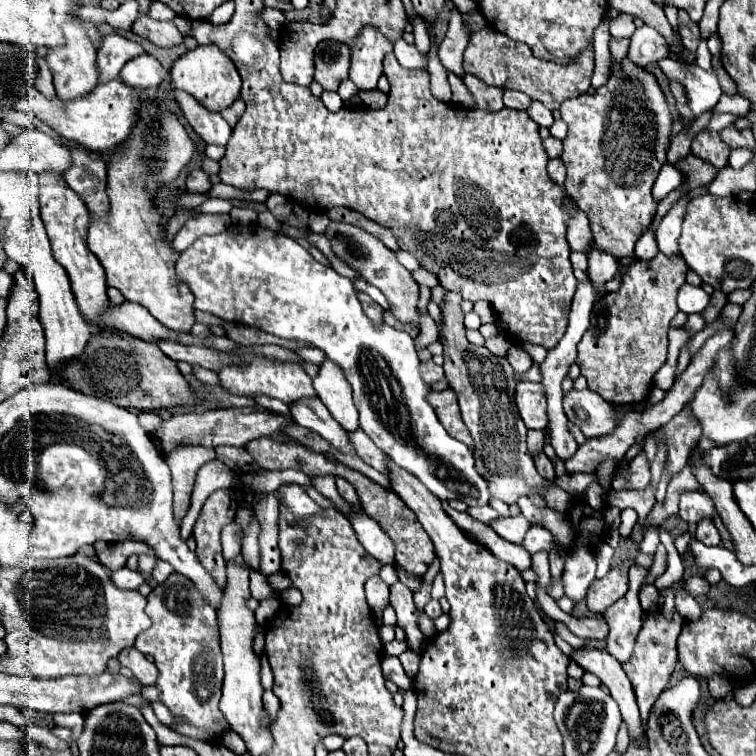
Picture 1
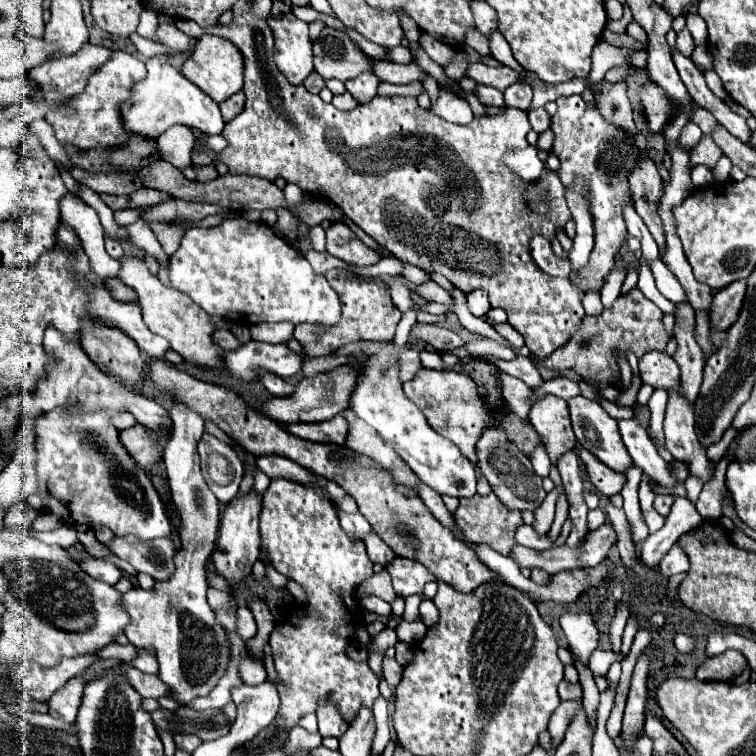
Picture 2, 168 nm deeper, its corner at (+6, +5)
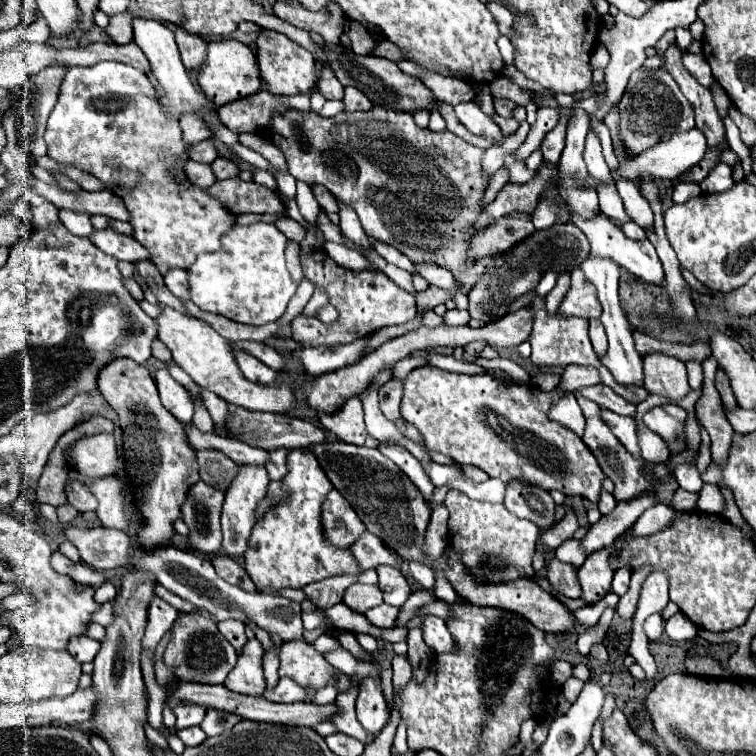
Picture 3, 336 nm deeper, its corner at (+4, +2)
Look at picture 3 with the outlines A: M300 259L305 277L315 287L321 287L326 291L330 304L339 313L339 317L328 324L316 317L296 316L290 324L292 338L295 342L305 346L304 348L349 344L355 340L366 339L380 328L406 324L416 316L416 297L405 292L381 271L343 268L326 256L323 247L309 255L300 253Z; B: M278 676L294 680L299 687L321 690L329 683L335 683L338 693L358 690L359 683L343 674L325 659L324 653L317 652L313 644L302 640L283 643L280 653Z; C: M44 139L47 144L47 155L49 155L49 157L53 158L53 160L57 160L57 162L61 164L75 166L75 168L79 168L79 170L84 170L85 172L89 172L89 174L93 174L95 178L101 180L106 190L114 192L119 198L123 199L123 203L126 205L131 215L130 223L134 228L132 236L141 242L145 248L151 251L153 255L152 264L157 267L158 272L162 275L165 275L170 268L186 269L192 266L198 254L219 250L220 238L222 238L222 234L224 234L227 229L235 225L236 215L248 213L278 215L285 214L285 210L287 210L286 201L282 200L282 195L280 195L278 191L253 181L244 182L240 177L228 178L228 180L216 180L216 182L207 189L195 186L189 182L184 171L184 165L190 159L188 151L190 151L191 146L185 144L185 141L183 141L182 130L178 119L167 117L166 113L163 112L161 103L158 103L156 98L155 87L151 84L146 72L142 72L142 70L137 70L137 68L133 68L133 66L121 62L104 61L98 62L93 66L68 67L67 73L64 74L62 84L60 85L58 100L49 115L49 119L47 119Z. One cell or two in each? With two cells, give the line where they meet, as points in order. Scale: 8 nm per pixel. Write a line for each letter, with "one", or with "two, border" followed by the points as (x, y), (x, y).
A: one
B: one
C: two, border (206, 189), (213, 198), (216, 198), (229, 211), (236, 214)

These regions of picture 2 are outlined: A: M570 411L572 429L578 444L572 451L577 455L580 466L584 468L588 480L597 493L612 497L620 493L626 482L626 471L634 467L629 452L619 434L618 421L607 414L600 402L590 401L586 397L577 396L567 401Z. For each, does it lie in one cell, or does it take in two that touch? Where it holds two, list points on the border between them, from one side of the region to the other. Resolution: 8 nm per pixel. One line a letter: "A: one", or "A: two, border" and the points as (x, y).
A: two, border (578, 444), (586, 448), (604, 464), (625, 474)

